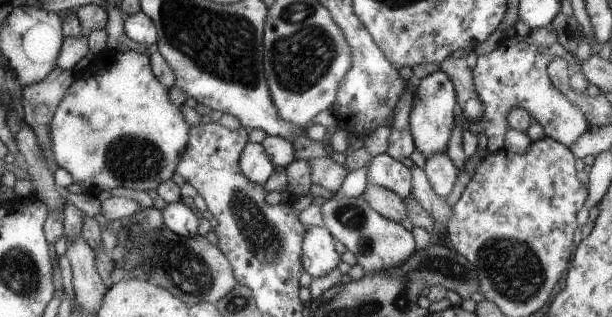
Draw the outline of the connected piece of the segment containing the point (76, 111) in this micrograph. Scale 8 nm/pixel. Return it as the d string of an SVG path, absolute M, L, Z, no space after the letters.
M117 47L104 49L75 75L72 85L56 106L48 125L50 153L58 168L68 171L73 182L82 189L97 194L104 189L124 187L139 194L156 189L175 172L186 148L188 125L171 101L166 87L152 73L150 63L149 57L138 51L117 51Z

